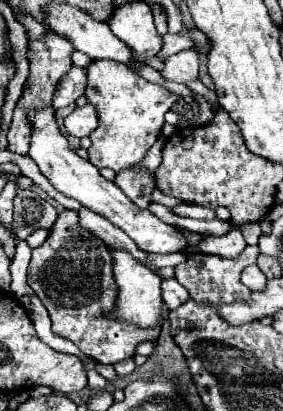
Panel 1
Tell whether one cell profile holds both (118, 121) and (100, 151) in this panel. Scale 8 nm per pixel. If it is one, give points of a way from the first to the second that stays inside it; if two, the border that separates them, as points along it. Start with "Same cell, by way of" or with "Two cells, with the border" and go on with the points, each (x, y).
Same cell, by way of (118, 141)

